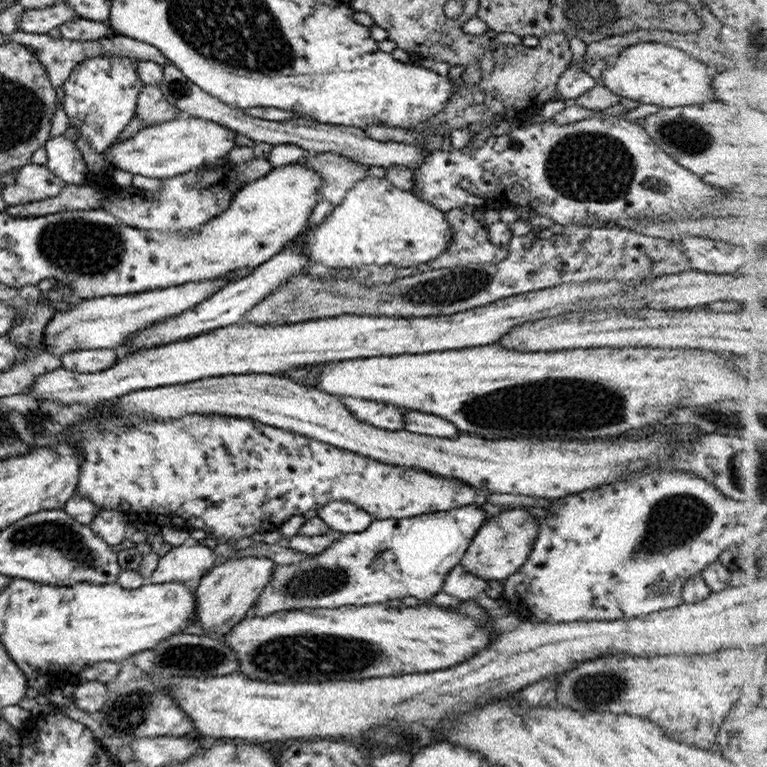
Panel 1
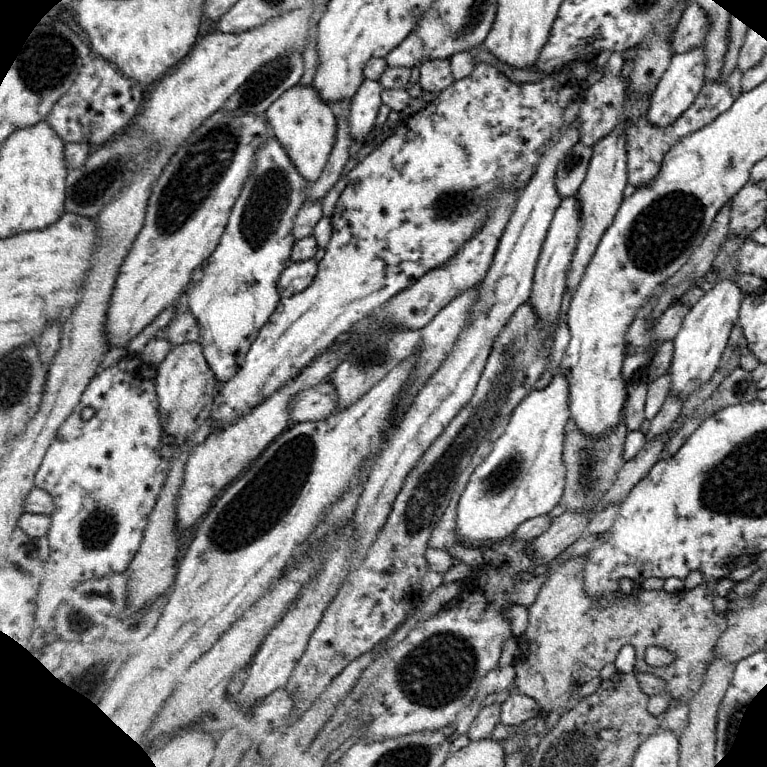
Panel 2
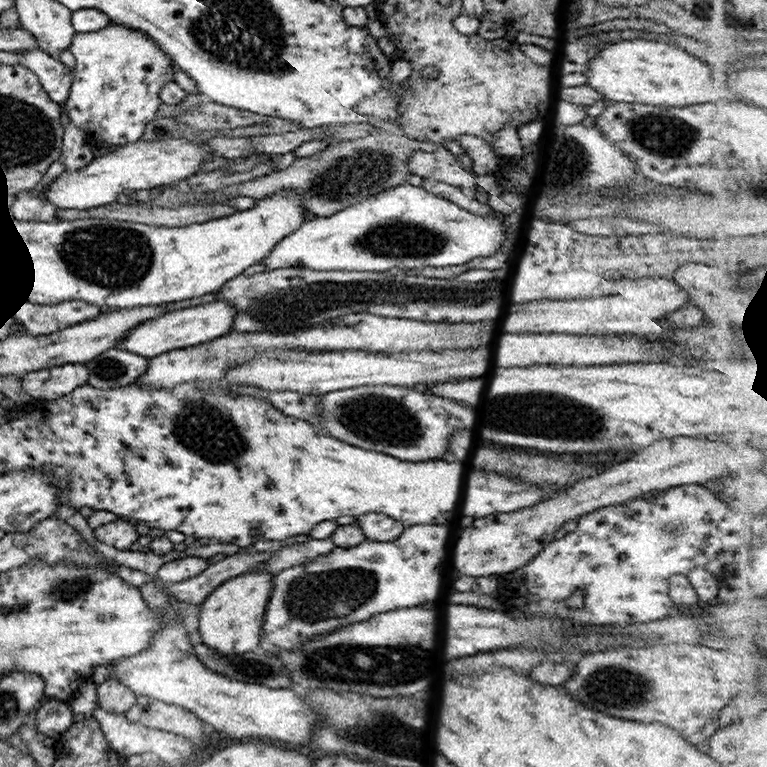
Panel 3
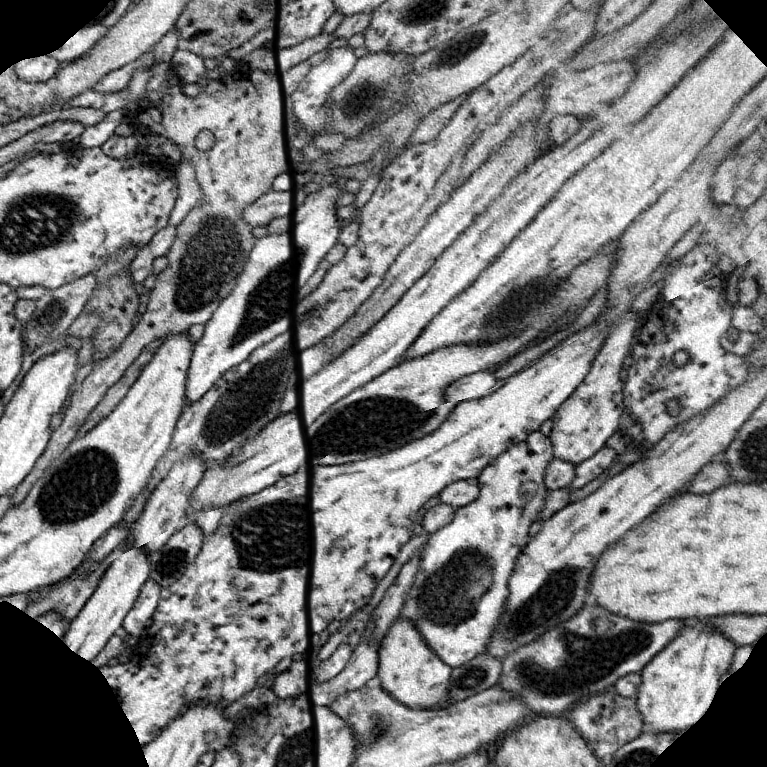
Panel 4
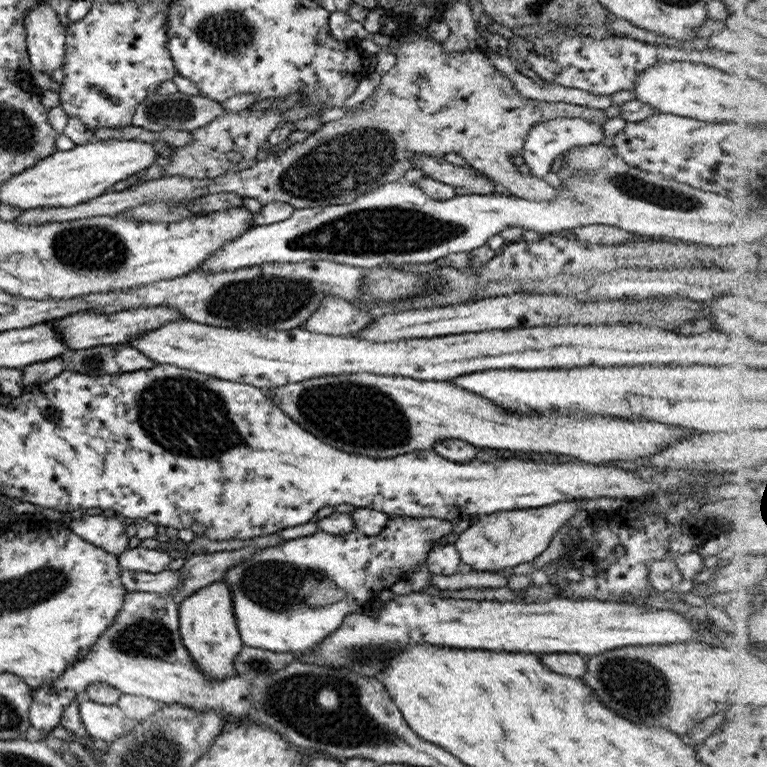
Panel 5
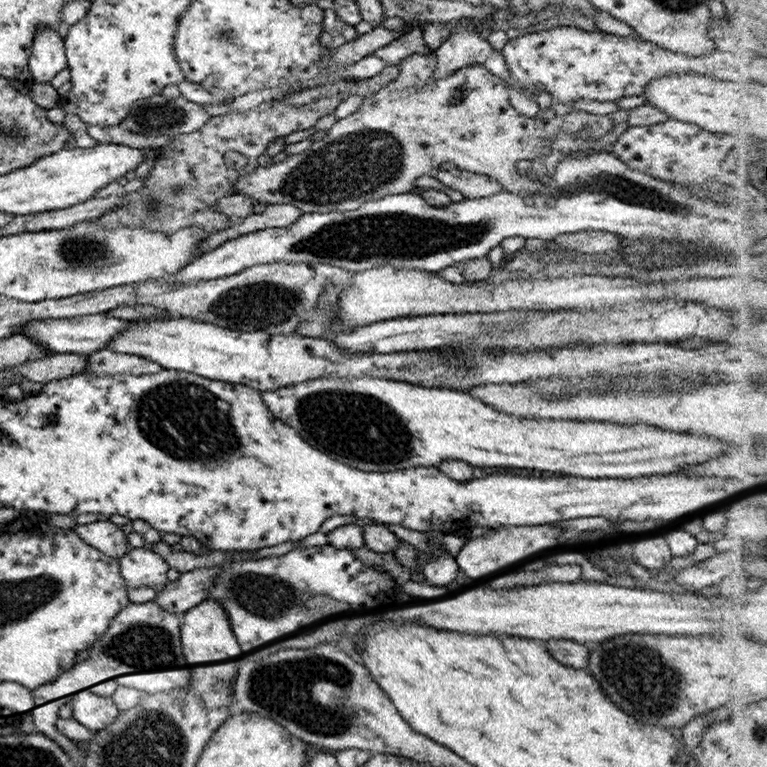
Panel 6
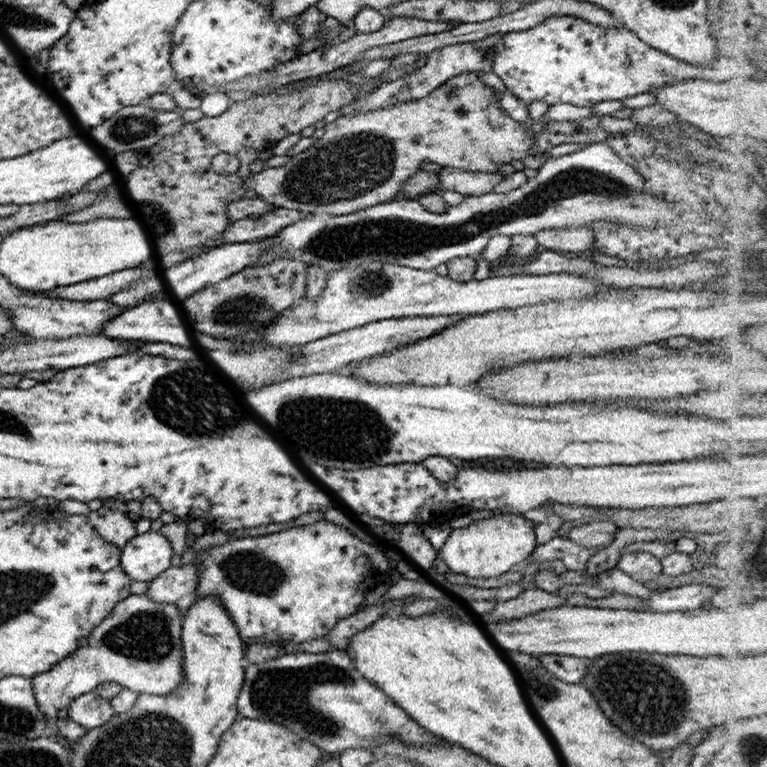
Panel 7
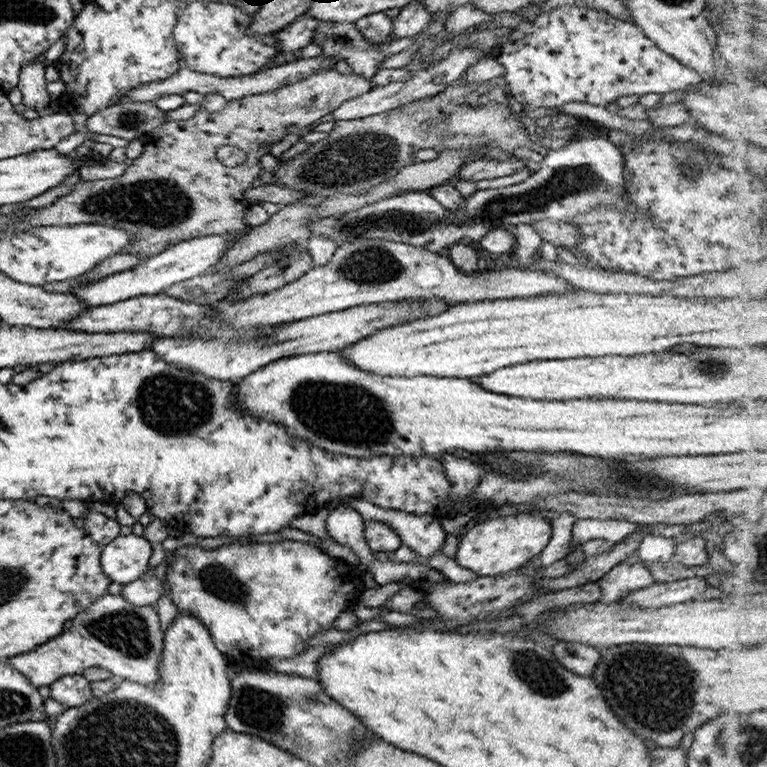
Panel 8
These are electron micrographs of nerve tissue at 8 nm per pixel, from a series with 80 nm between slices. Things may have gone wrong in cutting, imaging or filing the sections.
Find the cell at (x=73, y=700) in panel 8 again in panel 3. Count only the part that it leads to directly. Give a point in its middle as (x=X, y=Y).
(x=126, y=739)

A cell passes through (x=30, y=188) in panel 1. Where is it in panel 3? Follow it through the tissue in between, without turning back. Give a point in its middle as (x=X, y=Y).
(x=28, y=206)

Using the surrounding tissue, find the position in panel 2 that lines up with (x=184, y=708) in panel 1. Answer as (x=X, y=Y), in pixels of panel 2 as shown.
(x=237, y=41)

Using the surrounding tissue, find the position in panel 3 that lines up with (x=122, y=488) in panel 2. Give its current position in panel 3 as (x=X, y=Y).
(x=623, y=537)

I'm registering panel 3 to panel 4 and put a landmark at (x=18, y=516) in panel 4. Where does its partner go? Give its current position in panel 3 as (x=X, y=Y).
(x=42, y=234)

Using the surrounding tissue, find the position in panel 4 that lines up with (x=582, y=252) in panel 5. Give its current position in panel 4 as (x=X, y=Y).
(x=423, y=160)

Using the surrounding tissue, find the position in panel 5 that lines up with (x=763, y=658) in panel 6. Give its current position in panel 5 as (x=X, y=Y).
(x=765, y=667)

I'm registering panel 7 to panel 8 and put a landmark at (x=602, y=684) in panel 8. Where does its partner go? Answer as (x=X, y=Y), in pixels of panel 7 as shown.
(x=600, y=691)

